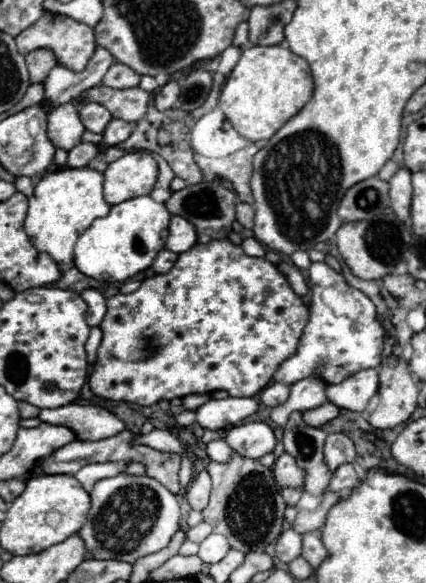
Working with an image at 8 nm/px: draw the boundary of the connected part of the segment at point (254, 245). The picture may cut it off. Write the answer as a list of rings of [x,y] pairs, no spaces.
[[[244,238],[242,250],[244,250],[248,256],[264,256],[264,254],[266,254],[264,246],[262,246],[258,240],[254,240],[254,238]]]

